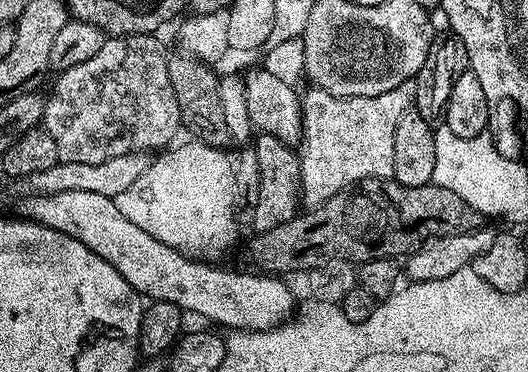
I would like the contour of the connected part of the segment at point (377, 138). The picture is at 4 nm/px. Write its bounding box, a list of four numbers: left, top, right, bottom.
[297,83,414,209]

